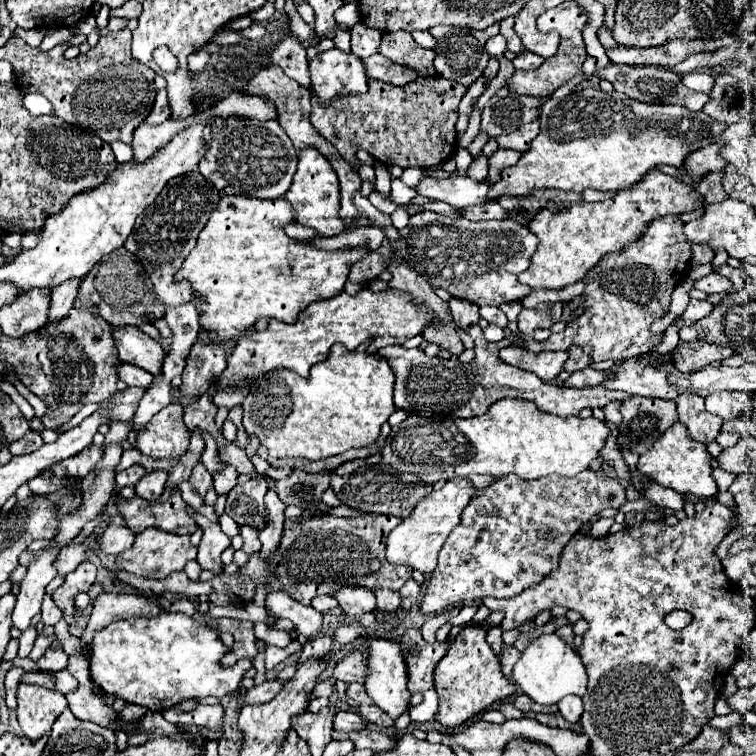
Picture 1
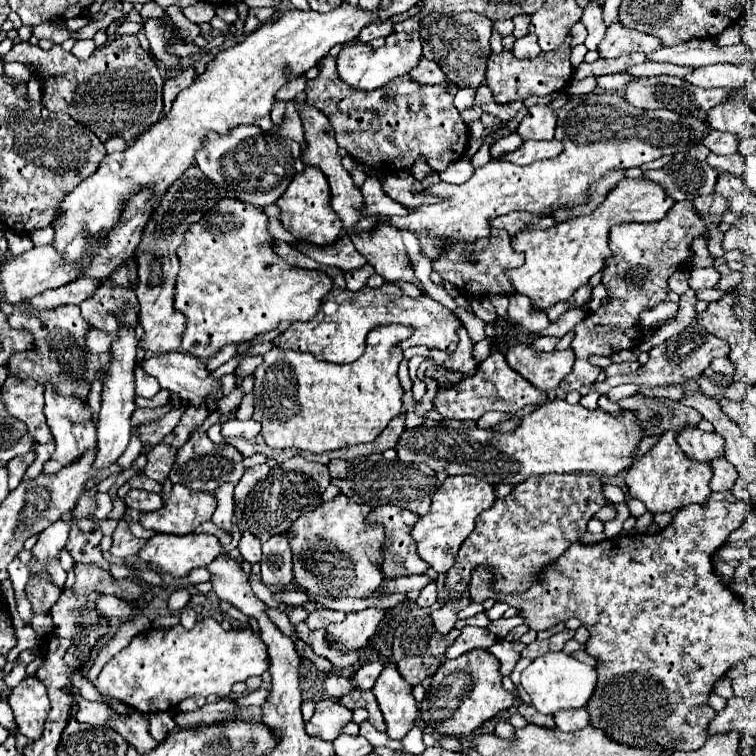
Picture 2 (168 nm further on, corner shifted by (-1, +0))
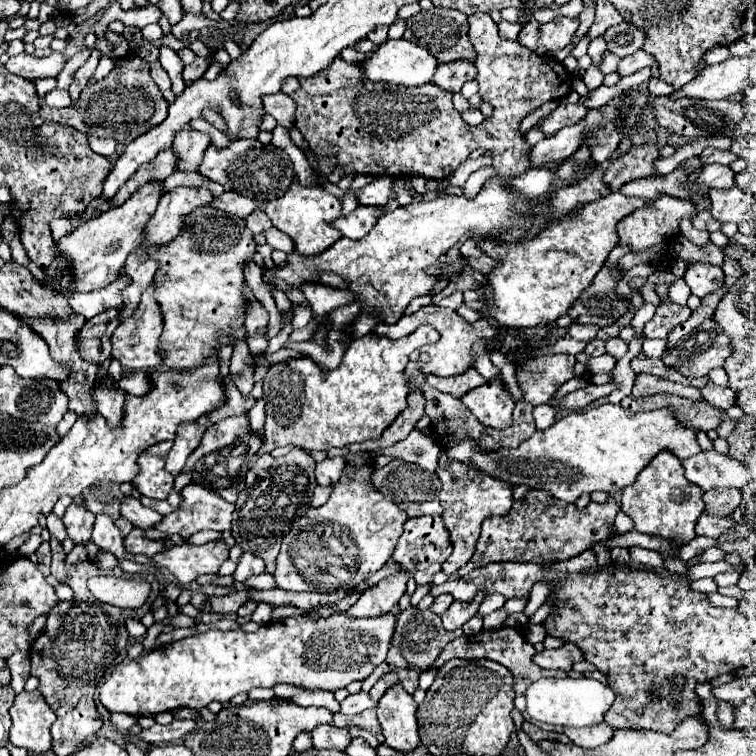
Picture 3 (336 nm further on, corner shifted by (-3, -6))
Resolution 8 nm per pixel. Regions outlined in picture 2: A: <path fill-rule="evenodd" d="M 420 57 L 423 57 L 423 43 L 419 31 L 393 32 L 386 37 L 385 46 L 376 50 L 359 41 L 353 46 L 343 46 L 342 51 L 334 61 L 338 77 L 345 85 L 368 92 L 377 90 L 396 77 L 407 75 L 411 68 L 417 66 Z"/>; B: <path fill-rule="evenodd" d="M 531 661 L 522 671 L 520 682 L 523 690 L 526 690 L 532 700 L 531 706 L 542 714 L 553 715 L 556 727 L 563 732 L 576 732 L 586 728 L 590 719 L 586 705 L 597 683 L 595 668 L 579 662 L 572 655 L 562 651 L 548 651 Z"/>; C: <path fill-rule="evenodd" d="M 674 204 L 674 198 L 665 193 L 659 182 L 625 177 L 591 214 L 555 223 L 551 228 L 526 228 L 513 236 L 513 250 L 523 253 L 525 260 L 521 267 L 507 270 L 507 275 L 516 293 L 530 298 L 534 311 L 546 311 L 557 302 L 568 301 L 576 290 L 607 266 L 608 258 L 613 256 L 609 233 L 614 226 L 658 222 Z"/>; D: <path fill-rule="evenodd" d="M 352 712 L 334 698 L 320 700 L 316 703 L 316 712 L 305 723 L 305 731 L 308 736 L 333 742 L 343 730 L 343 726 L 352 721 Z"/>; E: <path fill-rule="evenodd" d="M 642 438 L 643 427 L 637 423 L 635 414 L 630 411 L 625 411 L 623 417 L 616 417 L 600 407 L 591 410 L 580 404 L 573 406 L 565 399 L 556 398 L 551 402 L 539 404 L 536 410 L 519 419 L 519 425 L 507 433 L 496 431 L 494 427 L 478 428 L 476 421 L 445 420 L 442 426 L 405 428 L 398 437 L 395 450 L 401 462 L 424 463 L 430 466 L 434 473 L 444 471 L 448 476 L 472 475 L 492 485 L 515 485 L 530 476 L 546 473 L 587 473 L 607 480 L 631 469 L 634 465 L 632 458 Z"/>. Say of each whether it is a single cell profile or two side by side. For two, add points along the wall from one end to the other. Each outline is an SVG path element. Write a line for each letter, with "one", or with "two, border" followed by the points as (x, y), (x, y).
A: one
B: two, border (585, 707), (561, 708), (552, 714)
C: one
D: one
E: one

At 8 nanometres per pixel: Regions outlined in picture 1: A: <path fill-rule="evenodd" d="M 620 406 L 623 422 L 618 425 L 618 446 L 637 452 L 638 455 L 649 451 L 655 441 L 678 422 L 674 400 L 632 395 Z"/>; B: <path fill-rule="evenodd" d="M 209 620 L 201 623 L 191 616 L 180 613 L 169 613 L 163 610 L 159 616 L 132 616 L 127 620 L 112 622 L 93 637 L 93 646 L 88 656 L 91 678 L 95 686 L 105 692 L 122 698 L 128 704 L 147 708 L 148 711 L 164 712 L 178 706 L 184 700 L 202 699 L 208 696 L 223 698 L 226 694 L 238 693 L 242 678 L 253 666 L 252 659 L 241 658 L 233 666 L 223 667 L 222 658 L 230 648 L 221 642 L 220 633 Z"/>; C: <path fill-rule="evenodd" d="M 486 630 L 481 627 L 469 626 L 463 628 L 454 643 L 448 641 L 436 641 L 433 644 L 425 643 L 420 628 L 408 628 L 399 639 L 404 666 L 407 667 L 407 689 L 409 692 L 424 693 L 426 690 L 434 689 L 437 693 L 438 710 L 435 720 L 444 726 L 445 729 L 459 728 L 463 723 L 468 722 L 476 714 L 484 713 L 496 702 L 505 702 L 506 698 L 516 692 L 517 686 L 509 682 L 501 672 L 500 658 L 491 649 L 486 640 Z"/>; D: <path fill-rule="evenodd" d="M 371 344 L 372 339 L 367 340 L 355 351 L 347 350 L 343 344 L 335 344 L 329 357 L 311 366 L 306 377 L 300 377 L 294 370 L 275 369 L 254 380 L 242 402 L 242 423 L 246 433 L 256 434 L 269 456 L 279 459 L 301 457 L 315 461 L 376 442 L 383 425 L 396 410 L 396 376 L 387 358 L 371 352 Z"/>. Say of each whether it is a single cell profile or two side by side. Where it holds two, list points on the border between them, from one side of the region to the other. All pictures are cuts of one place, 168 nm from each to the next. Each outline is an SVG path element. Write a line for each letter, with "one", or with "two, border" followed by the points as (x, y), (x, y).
A: one
B: one
C: two, border (450, 644), (445, 655), (434, 668), (434, 688)
D: one

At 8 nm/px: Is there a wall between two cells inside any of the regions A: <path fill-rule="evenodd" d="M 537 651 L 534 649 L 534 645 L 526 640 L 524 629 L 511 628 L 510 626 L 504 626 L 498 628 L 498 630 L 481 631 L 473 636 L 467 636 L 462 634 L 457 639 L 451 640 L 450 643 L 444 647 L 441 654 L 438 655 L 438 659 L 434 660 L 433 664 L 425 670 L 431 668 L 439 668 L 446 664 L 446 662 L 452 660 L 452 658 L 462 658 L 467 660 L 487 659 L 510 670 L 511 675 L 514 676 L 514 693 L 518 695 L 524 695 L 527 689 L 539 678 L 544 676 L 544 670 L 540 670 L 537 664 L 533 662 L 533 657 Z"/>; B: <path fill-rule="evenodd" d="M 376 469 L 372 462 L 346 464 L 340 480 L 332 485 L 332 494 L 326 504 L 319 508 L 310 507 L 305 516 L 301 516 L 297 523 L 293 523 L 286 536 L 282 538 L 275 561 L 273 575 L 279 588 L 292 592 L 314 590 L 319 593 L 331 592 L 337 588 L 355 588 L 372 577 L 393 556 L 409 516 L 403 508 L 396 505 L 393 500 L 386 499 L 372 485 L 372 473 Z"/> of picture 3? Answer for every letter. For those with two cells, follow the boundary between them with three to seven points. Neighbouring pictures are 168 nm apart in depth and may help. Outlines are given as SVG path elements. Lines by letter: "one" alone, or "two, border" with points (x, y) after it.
A: one
B: one

